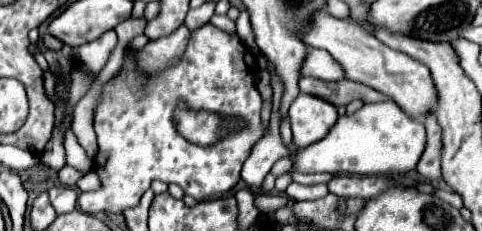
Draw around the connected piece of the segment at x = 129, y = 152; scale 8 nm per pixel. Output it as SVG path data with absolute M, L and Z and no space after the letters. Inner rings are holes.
M207 22L191 32L181 60L155 74L141 70L135 50L127 46L123 66L103 84L93 114L99 144L95 170L101 178L101 190L89 196L81 194L81 210L87 214L121 214L137 206L151 180L179 184L195 200L233 190L239 182L241 164L249 156L251 146L263 136L259 114L261 96L255 88L255 58L251 54L249 60L249 50L241 44L239 36L227 36ZM179 102L185 102L189 110L215 112L221 118L241 118L245 120L245 128L229 132L221 142L211 146L197 146L177 132L173 116Z

